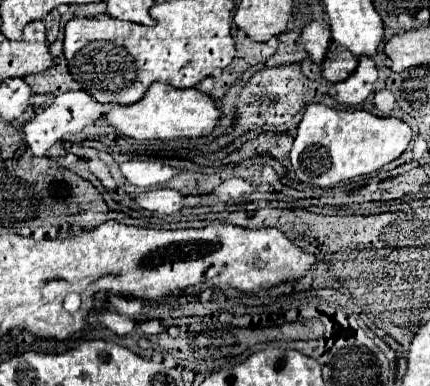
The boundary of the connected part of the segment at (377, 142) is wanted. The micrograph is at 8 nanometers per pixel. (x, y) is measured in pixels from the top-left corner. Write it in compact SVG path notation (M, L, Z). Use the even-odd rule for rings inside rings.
M309 104L297 126L289 158L301 182L327 188L341 180L377 172L407 150L411 136L409 124L401 118L383 118L359 108L341 110L325 104Z

